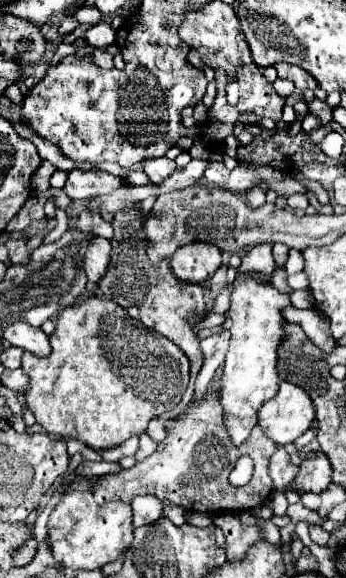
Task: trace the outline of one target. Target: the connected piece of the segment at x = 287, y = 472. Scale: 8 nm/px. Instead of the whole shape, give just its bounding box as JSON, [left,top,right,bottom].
[269,447,299,491]

